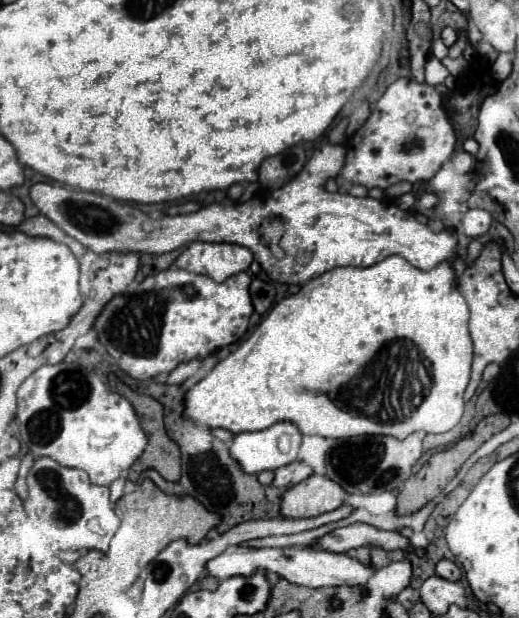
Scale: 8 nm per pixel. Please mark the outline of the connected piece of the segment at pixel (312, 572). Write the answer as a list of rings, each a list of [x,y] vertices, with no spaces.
[[[283,547],[283,549],[251,549],[241,553],[237,549],[229,549],[207,563],[209,575],[217,579],[227,579],[235,575],[251,575],[255,571],[275,571],[277,575],[285,577],[295,585],[305,587],[341,587],[341,585],[355,585],[363,587],[373,577],[375,569],[371,565],[363,565],[361,561],[345,555],[345,553],[331,553],[331,551],[317,551],[317,549],[299,549],[299,547]]]

